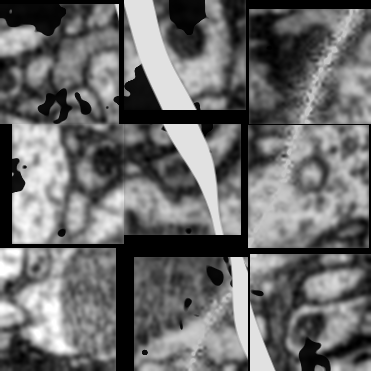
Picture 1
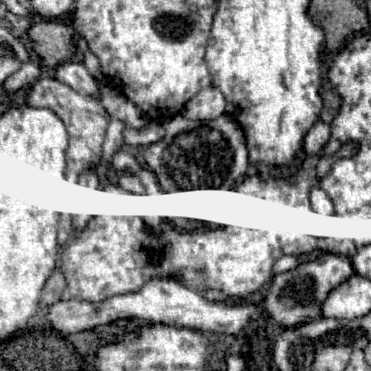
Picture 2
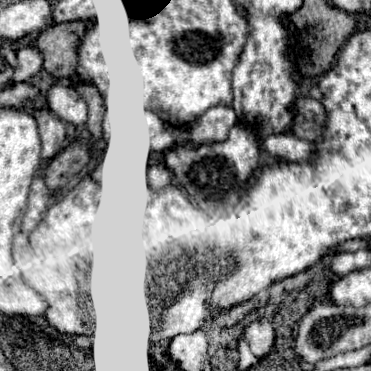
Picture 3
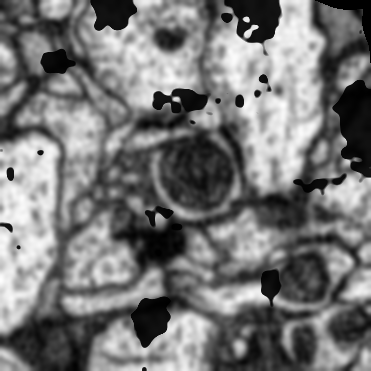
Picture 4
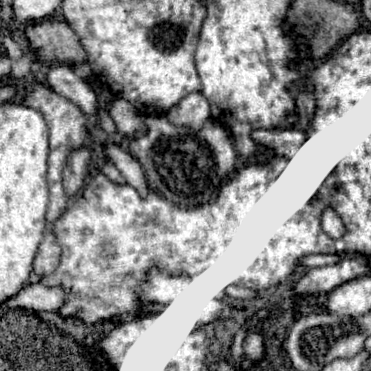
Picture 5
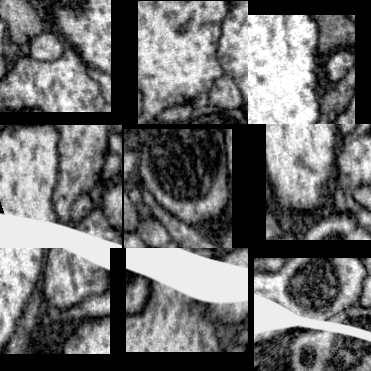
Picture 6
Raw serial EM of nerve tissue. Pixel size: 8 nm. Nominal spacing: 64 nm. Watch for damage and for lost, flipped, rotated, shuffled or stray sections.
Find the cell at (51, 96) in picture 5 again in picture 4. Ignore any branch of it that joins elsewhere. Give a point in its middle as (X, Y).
(80, 129)

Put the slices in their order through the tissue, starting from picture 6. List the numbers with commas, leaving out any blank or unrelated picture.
6, 4, 2, 5, 3, 1

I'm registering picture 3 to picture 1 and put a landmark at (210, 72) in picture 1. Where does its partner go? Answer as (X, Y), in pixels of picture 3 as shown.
(224, 84)

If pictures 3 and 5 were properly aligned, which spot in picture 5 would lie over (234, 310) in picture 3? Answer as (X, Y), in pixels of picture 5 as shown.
(221, 318)

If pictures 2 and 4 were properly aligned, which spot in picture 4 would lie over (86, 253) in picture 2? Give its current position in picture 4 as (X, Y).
(89, 241)

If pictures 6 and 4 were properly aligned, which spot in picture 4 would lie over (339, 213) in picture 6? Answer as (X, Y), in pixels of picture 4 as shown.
(319, 234)

